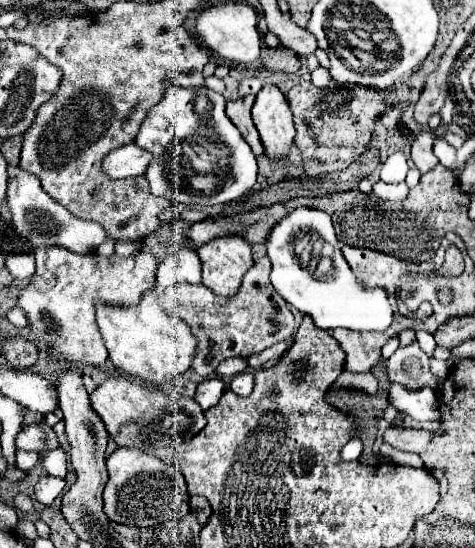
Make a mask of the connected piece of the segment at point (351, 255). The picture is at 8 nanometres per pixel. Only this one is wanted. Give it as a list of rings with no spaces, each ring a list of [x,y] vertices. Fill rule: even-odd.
[[[343,246],[341,248],[345,260],[349,262],[353,274],[357,280],[365,282],[367,286],[381,286],[387,290],[393,306],[395,302],[395,292],[397,292],[397,282],[401,276],[407,274],[407,262],[397,260],[387,254],[379,254],[375,250],[367,248],[355,248],[355,246]]]

